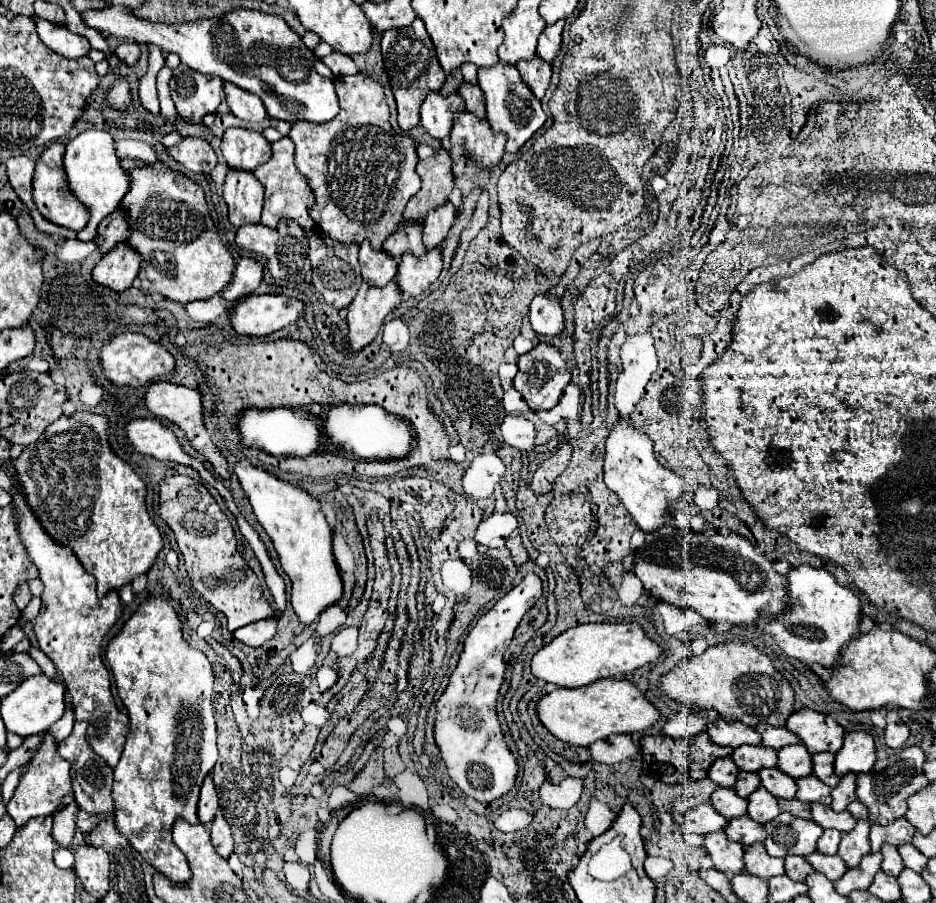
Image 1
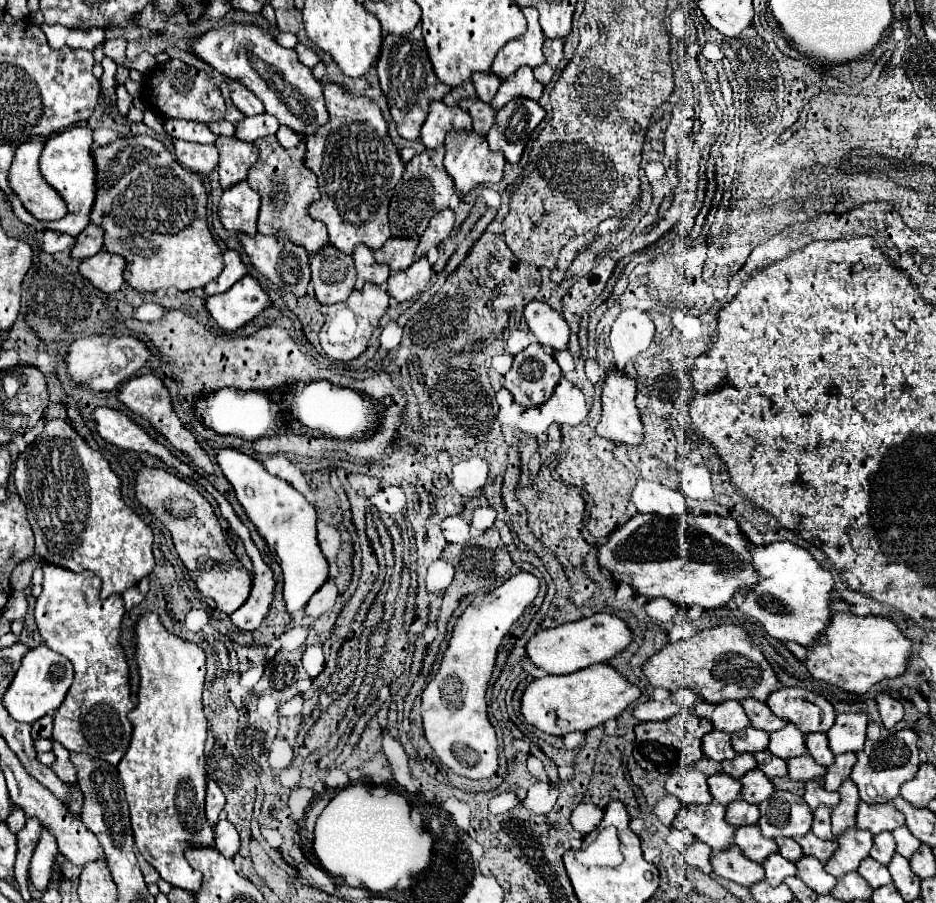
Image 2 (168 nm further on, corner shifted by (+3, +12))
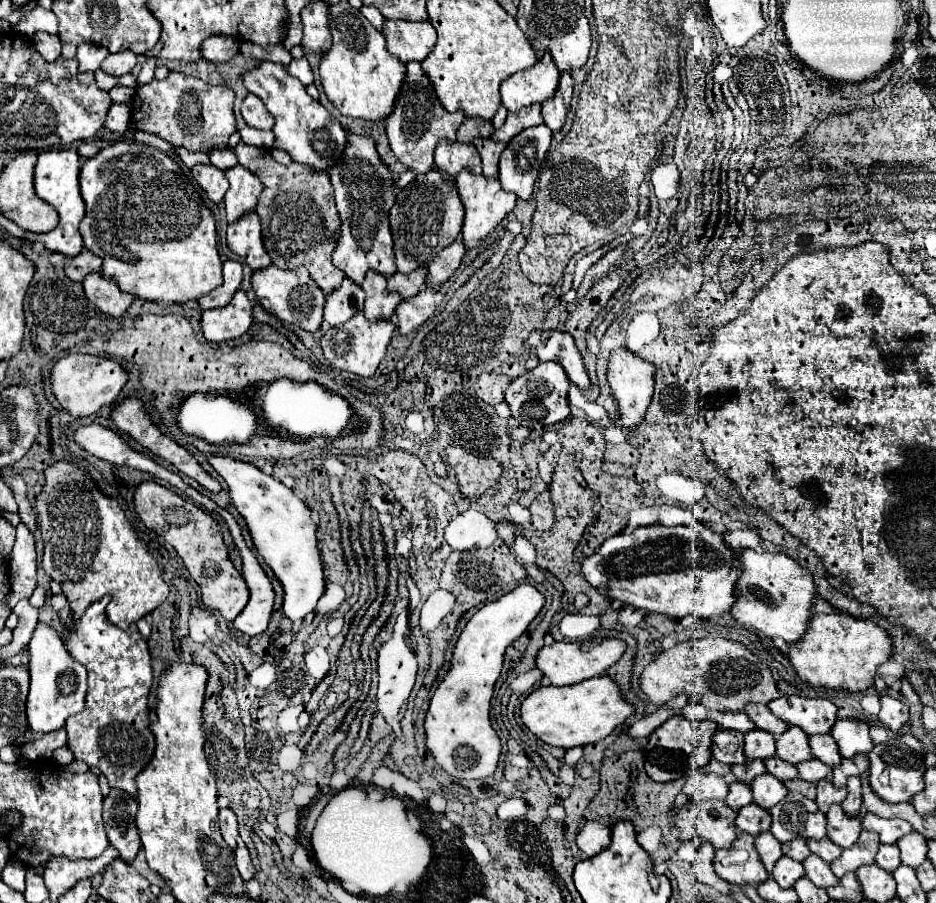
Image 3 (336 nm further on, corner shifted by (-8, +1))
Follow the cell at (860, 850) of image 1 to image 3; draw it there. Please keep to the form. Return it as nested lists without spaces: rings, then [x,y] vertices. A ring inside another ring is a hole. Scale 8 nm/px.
[[[849,778],[849,782],[847,782],[847,790],[849,790],[849,794],[847,794],[847,798],[845,798],[845,802],[843,802],[841,806],[843,806],[845,814],[849,814],[851,818],[855,818],[855,816],[859,816],[859,814],[863,812],[861,780],[859,780],[859,778]]]

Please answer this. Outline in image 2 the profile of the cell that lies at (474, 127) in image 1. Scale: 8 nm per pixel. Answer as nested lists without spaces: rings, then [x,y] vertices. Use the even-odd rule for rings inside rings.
[[[456,131],[456,133],[446,135],[444,147],[446,147],[444,169],[452,177],[458,195],[466,195],[480,185],[492,185],[492,183],[502,181],[506,161],[502,159],[502,155],[494,155],[494,151],[486,147],[486,141],[478,139],[478,135],[474,135],[472,131]]]

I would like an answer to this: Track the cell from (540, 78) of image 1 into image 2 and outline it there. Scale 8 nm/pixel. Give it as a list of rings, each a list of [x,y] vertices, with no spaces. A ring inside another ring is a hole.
[[[522,67],[522,71],[518,71],[518,75],[514,75],[514,79],[510,79],[510,83],[500,85],[500,89],[498,89],[496,97],[492,99],[490,107],[494,111],[498,111],[516,97],[538,101],[542,97],[542,91],[544,91],[544,87],[534,79],[530,67]]]

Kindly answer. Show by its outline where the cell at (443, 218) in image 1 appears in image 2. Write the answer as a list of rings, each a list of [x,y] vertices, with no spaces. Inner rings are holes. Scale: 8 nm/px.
[[[452,209],[440,211],[438,215],[434,215],[434,219],[430,219],[430,227],[424,231],[420,243],[418,243],[418,251],[426,253],[428,249],[440,245],[444,239],[450,237],[454,229],[454,213]]]

